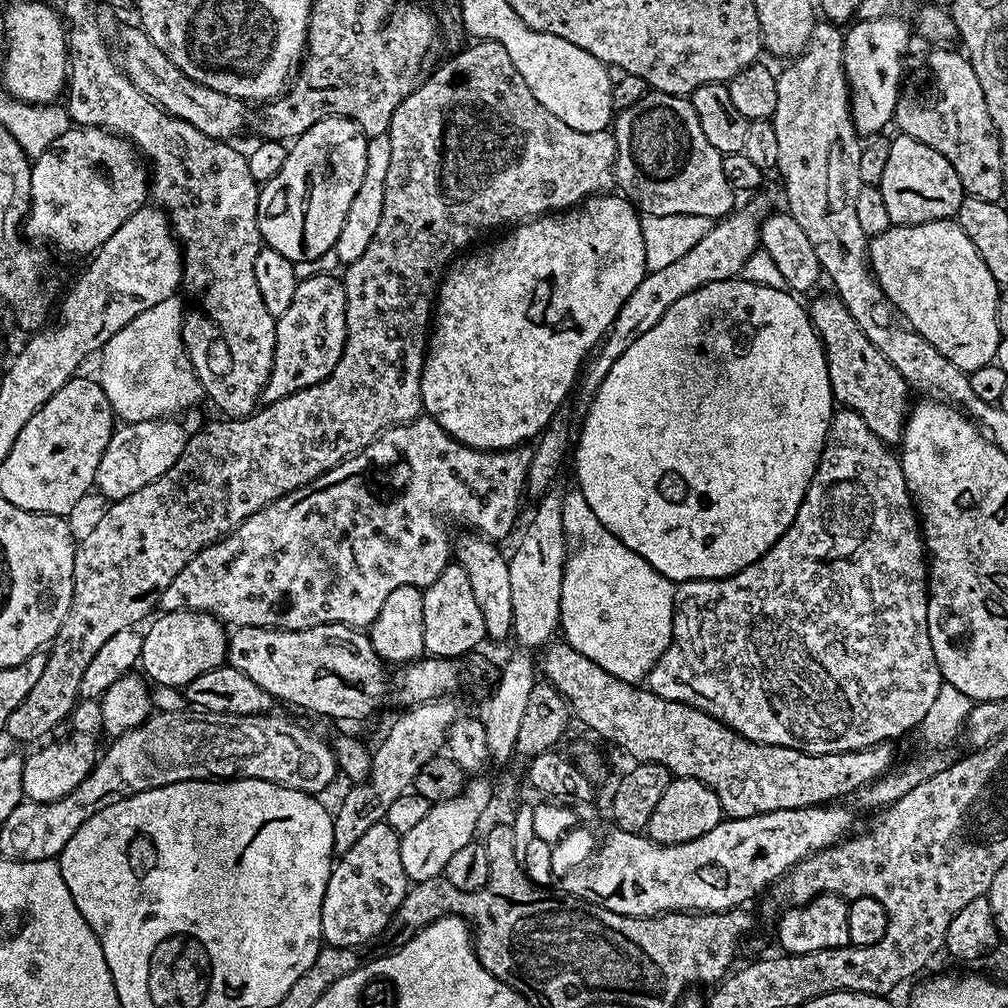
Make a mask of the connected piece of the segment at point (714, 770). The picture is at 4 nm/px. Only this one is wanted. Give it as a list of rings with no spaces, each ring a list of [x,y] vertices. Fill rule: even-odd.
[[[549,642],[544,645],[538,656],[538,668],[542,673],[543,679],[547,683],[554,685],[560,695],[568,702],[568,706],[573,717],[576,716],[589,728],[592,732],[597,732],[604,740],[609,740],[612,744],[617,744],[622,751],[628,756],[633,756],[633,761],[645,764],[646,762],[654,762],[666,766],[672,771],[673,777],[676,778],[694,778],[698,782],[702,782],[706,786],[710,786],[710,790],[714,790],[714,794],[718,794],[718,802],[722,806],[725,817],[737,820],[738,818],[750,818],[758,814],[766,814],[774,810],[790,810],[791,808],[815,808],[817,806],[827,805],[829,802],[836,802],[839,796],[851,797],[859,792],[865,785],[873,784],[883,776],[887,776],[893,767],[892,759],[895,758],[896,752],[891,743],[876,744],[873,748],[863,748],[862,750],[850,750],[849,752],[831,752],[830,754],[810,754],[809,752],[799,752],[793,748],[786,746],[770,746],[769,744],[759,744],[753,740],[748,740],[745,736],[740,736],[732,729],[725,726],[721,720],[716,720],[710,714],[706,714],[702,710],[698,710],[689,704],[682,702],[674,702],[662,698],[658,694],[654,694],[647,686],[637,686],[626,682],[622,678],[614,678],[614,674],[610,674],[606,670],[602,670],[602,666],[598,666],[598,662],[590,662],[590,658],[586,658],[586,654],[578,654],[578,650],[574,650],[574,646],[570,646],[567,642]]]

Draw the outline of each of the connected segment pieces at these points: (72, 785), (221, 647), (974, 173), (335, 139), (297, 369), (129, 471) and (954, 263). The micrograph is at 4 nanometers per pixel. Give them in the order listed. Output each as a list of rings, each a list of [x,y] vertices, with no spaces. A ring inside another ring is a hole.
[[[81,699],[70,717],[75,729],[70,738],[60,742],[51,741],[48,746],[28,754],[24,759],[22,786],[25,799],[32,801],[56,801],[65,797],[71,790],[77,788],[92,772],[93,766],[100,756],[98,736],[93,730],[101,731],[102,710],[98,700]]]
[[[164,612],[157,615],[148,626],[148,630],[143,633],[138,664],[140,668],[144,667],[143,675],[149,681],[183,689],[184,685],[194,682],[198,674],[206,674],[206,670],[214,670],[225,663],[229,633],[225,625],[209,612]]]
[[[936,46],[928,56],[928,72],[936,83],[936,93],[932,100],[911,100],[908,94],[901,95],[896,104],[894,128],[899,135],[909,136],[922,146],[930,146],[930,150],[938,150],[950,166],[954,166],[954,174],[958,174],[958,182],[962,182],[965,193],[974,198],[986,198],[986,202],[1000,202],[1005,198],[1006,181],[1002,178],[1002,154],[998,130],[994,126],[994,118],[990,118],[990,110],[986,110],[986,98],[982,98],[982,86],[978,82],[978,74],[974,74],[974,66],[963,51],[952,46]]]
[[[341,116],[326,118],[291,141],[282,170],[260,189],[261,241],[300,266],[335,248],[342,222],[346,222],[346,210],[350,210],[350,202],[362,186],[362,174],[366,174],[368,141],[353,120]]]
[[[311,274],[299,281],[286,314],[276,317],[274,362],[264,387],[264,404],[273,404],[303,388],[327,380],[342,358],[346,330],[346,294],[343,283],[332,274]]]
[[[196,410],[189,411],[183,417],[184,424],[180,418],[121,423],[113,431],[110,442],[98,462],[95,491],[100,491],[105,496],[105,501],[111,502],[134,494],[134,490],[142,490],[142,486],[154,482],[154,478],[162,478],[162,474],[166,474],[166,470],[170,470],[170,466],[178,462],[182,450],[188,445],[189,435],[200,431],[202,419],[200,420],[198,413]]]
[[[955,219],[931,220],[921,224],[897,224],[882,234],[871,237],[868,242],[868,262],[876,281],[882,286],[888,303],[897,313],[905,316],[907,327],[911,331],[922,334],[926,342],[930,342],[954,366],[971,374],[982,366],[993,363],[996,359],[1001,339],[998,330],[998,294],[1001,285],[997,284],[990,270],[986,270],[986,262],[978,258],[978,250],[974,250],[974,242],[966,238]]]

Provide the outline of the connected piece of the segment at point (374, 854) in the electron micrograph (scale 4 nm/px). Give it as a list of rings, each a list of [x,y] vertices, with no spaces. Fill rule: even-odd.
[[[387,822],[375,824],[333,863],[322,902],[322,934],[325,945],[334,948],[359,948],[361,944],[367,944],[375,936],[381,935],[391,925],[392,916],[398,906],[402,906],[402,898],[406,898],[410,887],[406,870],[402,870],[400,838],[401,833],[393,830]]]

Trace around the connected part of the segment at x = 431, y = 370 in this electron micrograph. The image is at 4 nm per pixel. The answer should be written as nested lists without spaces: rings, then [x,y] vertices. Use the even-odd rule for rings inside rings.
[[[612,195],[589,196],[583,204],[578,204],[575,208],[523,221],[515,225],[507,233],[509,236],[501,244],[494,245],[489,252],[469,251],[461,255],[445,271],[434,305],[434,327],[430,332],[430,347],[424,357],[420,402],[423,411],[436,420],[438,426],[442,426],[442,430],[446,430],[458,443],[481,450],[503,450],[518,448],[535,441],[552,421],[557,410],[565,407],[567,400],[564,399],[567,398],[568,391],[571,388],[573,391],[577,385],[578,377],[586,364],[586,357],[603,341],[608,329],[612,327],[618,310],[622,310],[626,298],[630,298],[630,294],[638,290],[638,282],[642,282],[642,278],[648,272],[646,242],[642,242],[641,213],[637,211],[632,201],[623,195]]]

